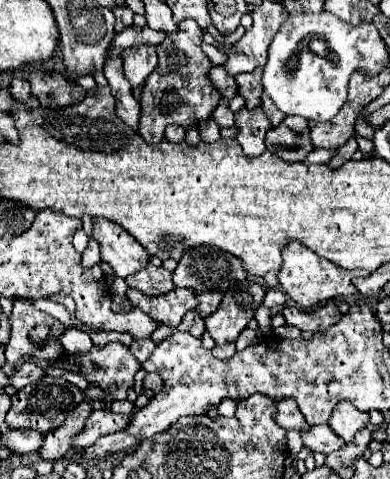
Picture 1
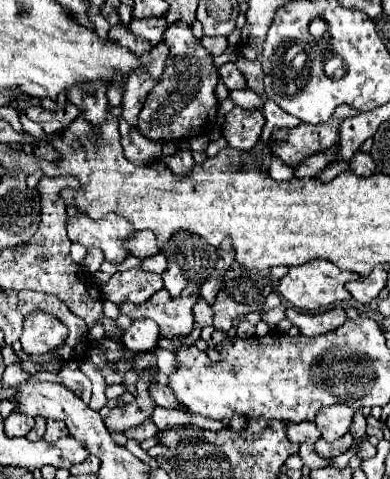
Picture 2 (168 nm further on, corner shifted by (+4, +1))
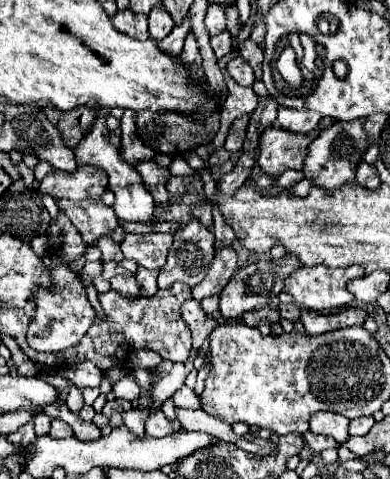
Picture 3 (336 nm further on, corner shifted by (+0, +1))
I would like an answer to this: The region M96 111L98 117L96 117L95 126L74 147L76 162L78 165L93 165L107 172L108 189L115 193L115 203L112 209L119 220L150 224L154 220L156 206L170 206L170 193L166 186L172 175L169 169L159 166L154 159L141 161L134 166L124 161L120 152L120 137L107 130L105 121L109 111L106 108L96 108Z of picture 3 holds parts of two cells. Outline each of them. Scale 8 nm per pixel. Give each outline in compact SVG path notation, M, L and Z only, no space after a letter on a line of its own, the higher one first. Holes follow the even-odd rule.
M96 108L96 111L98 117L96 117L95 126L74 147L76 162L78 165L93 165L107 172L108 189L115 193L115 203L113 203L112 209L119 220L150 224L154 220L154 210L156 208L151 192L145 188L143 178L141 178L141 174L137 172L135 166L129 165L129 162L124 161L124 158L121 157L120 137L107 130L105 121L109 111L106 108Z
M154 159L141 161L134 166L141 174L145 188L151 192L155 206L170 206L170 193L166 188L170 177L172 177L169 169L159 166Z

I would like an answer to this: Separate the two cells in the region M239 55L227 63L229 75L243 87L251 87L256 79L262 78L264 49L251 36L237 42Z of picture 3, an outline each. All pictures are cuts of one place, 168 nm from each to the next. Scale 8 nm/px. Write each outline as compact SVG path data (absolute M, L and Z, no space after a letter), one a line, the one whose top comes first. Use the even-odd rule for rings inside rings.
M248 36L248 38L237 42L237 46L239 47L239 53L241 53L241 57L245 58L245 61L247 61L247 63L249 63L249 65L251 65L253 68L255 78L262 78L264 49L262 49L260 44L255 43L251 39L251 36Z
M239 55L234 59L231 59L229 63L227 63L227 71L229 75L238 83L240 86L243 87L251 87L253 82L256 80L253 68L245 58Z

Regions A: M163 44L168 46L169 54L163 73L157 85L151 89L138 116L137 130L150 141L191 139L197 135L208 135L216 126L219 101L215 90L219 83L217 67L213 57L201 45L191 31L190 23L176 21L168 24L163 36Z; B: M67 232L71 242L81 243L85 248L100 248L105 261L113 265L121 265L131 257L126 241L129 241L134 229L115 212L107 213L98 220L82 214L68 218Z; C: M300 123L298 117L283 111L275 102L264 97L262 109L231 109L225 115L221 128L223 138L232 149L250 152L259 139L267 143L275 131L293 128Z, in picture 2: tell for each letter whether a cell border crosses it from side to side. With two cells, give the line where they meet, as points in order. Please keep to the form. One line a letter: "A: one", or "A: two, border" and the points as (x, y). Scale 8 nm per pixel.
A: one
B: one
C: two, border (262, 109), (264, 124), (260, 138)

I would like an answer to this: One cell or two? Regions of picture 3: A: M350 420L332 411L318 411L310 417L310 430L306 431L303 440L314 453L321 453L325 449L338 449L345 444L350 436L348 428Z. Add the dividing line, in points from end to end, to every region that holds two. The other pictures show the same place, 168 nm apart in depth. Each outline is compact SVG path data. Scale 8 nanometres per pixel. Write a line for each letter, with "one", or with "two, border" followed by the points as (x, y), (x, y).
A: two, border (310, 430), (317, 434), (330, 435), (339, 444)

